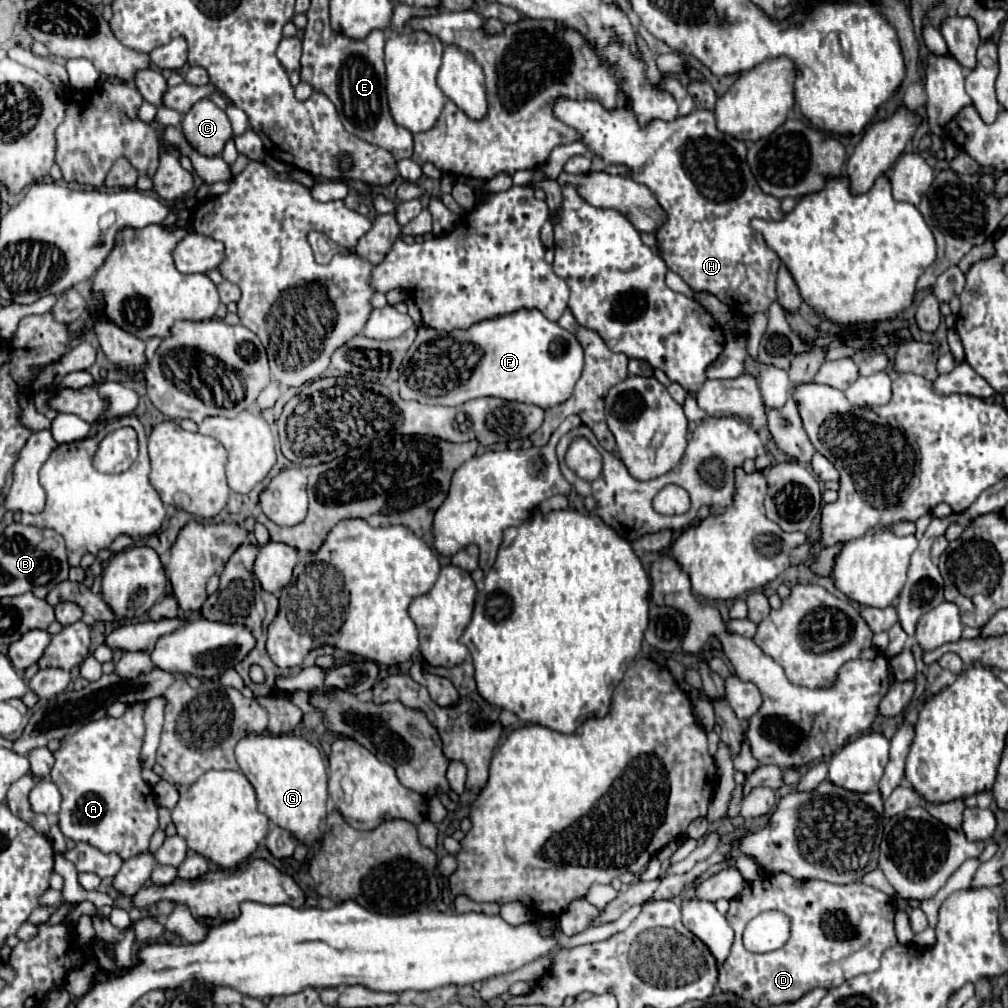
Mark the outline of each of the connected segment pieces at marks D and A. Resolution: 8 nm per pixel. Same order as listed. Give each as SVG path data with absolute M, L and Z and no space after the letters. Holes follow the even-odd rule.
M786 873L764 875L760 881L748 883L748 887L740 891L740 895L730 899L730 909L726 913L726 919L734 929L734 945L730 949L728 959L720 967L718 987L724 993L744 995L744 999L752 999L752 1003L756 1003L758 1007L768 1007L768 1005L794 1003L816 987L832 989L856 975L872 973L880 967L882 953L898 943L894 933L894 913L896 913L896 905L890 895L862 883L834 885L828 881L794 879ZM762 911L782 911L790 919L790 939L776 953L750 953L742 945L742 933L748 921L752 921ZM836 931L856 931L856 935L850 939L836 939Z
M134 703L118 719L104 717L96 723L88 723L88 727L82 727L76 735L68 735L68 739L62 739L62 747L54 753L56 765L50 773L62 795L62 809L58 815L62 833L76 843L84 841L100 851L116 851L122 859L148 851L150 837L158 829L158 805L152 787L140 775L140 749L144 743L142 713L144 703Z

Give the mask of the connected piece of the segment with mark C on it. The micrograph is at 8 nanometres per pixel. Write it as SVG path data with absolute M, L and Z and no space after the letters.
M200 99L182 119L182 131L188 143L202 155L220 155L226 141L232 139L232 127L226 113L210 99Z

